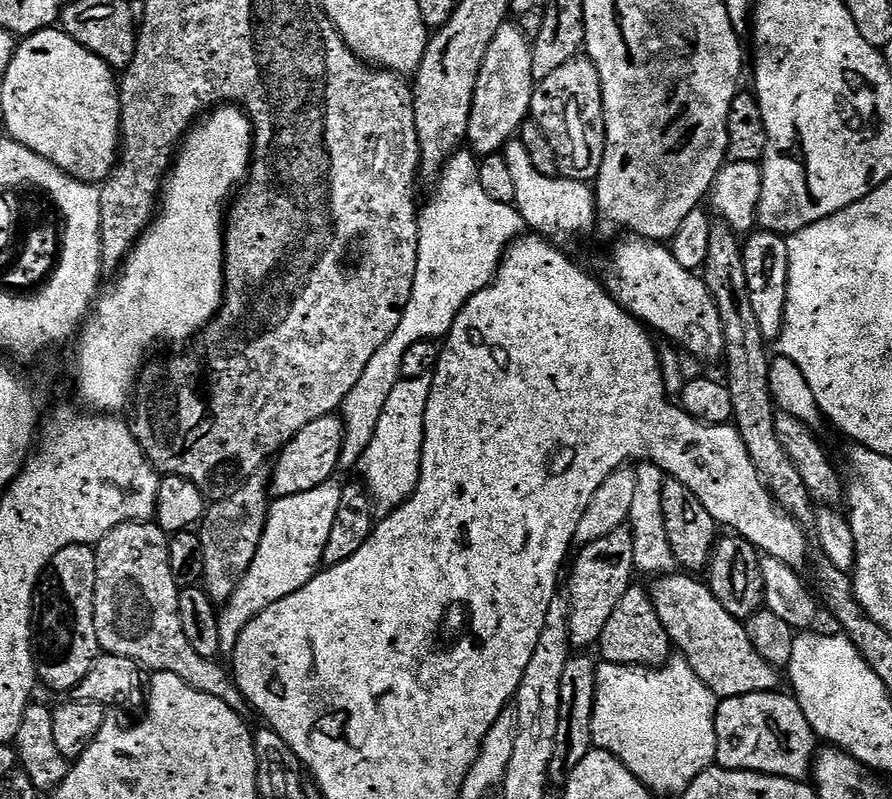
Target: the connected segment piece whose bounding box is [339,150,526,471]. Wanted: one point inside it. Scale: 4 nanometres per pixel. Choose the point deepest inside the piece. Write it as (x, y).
(464, 235)

